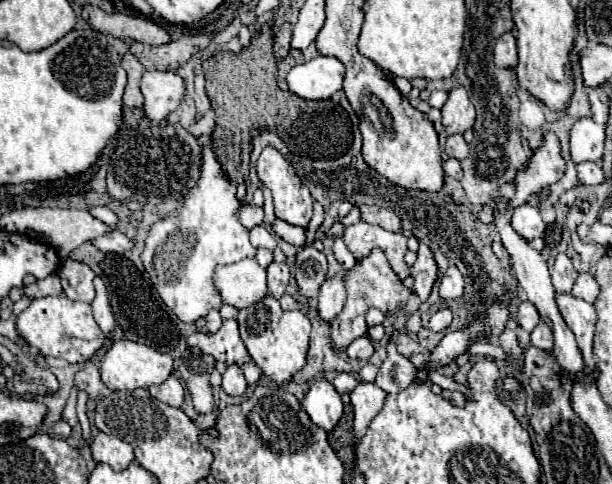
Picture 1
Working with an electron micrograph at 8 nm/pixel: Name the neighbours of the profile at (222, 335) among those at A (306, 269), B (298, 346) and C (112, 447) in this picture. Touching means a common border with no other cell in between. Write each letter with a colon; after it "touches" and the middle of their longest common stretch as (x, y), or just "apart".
A: apart
B: touches (242, 340)
C: apart

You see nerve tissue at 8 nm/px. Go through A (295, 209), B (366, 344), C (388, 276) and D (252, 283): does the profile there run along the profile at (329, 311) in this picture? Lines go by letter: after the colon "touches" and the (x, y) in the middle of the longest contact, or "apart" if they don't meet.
A: apart
B: apart
C: touches (345, 300)
D: apart

